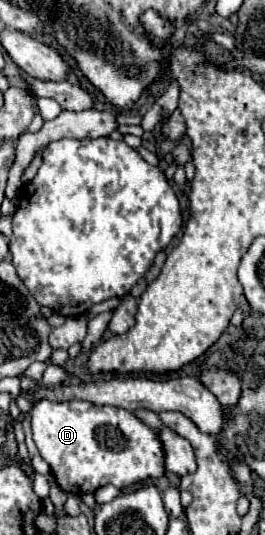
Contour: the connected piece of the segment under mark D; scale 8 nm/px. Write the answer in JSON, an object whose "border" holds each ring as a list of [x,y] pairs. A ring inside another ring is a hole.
{"border":[[[41,400],[31,410],[31,430],[39,454],[51,466],[55,482],[69,494],[93,494],[107,484],[127,488],[147,478],[159,478],[165,472],[163,446],[159,446],[155,430],[123,408],[95,406],[83,400]]]}

